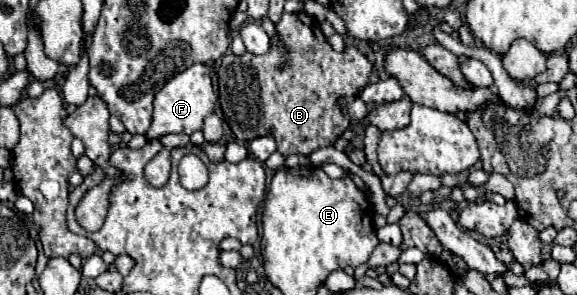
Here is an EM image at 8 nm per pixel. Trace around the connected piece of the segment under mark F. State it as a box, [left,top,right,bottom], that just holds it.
[146,63,216,139]

